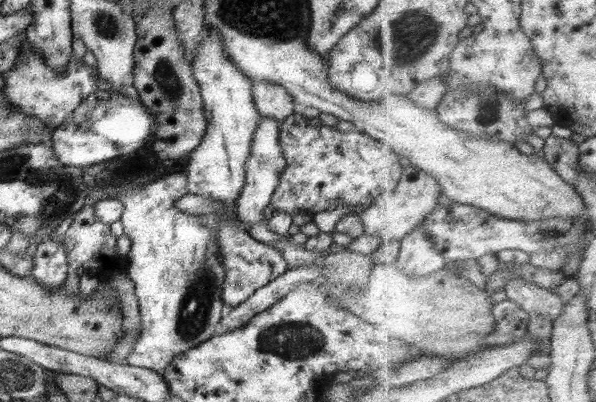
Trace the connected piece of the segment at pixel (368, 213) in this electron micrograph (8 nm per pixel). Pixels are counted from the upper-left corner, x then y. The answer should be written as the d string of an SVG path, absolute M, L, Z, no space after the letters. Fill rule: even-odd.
M414 165L407 167L403 181L393 194L391 192L380 194L371 205L357 211L363 222L364 234L402 242L421 227L425 219L439 207L443 194L443 188L435 176Z

